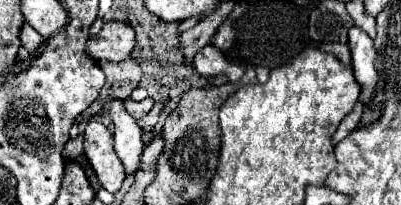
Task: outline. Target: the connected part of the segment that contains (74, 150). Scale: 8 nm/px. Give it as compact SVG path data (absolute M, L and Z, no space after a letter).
M79 136L79 142L77 140L71 140L69 144L67 144L67 148L65 148L65 160L73 160L73 158L77 158L77 156L81 156L83 154L83 142L81 142L83 138Z

